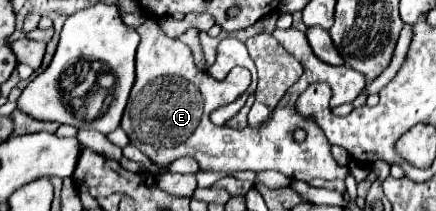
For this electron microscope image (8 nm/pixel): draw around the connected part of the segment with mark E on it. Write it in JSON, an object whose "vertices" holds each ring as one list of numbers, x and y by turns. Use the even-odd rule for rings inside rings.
{"vertices":[[146,19,136,31,140,35,140,45,136,51,136,83,124,109,120,127,130,137,130,143,134,143,146,157,150,157,152,163,158,165,160,173,166,173,172,161,190,155,200,163,202,171,232,173,244,169,274,169,284,173,292,181,312,181,316,177,346,179,348,167,340,167,334,161,330,153,330,143,322,135,320,127,314,127,314,123,294,113,294,101,310,83,326,81,334,93,330,108,334,109,342,103,352,103,366,85,366,77,362,73,346,65,332,67,320,61,310,49,304,33,292,31,292,27,284,31,276,29,272,35,290,55,294,55,302,63,304,75,286,91,286,95,280,99,280,103,274,107,272,115,264,123,260,123,258,127,244,127,244,131,236,131,230,127,212,125,208,119,212,109,202,107,202,99,218,99,222,91,234,91,234,85,238,85,238,69,234,67,228,73,228,79,216,81,206,71,200,71,192,61,190,49,178,39,166,37,166,33,156,21],[296,129,306,131,304,141,294,139]]}

